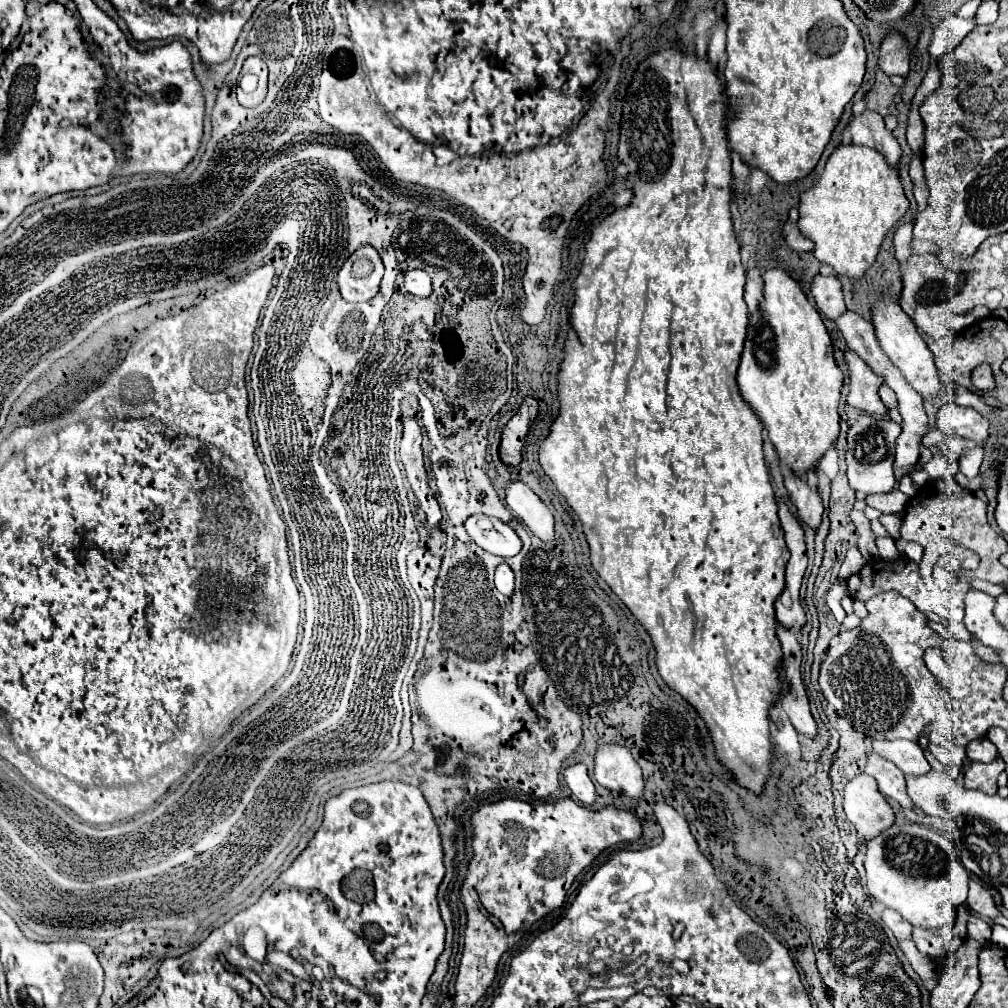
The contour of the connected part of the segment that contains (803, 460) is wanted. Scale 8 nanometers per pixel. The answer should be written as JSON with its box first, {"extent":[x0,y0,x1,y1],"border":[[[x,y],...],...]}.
{"extent":[738,268,842,478],"border":[[[780,268],[764,272],[764,300],[758,310],[750,314],[744,354],[738,368],[738,388],[744,402],[754,410],[762,426],[768,430],[768,440],[772,442],[780,462],[786,464],[792,474],[800,478],[806,476],[808,470],[814,470],[818,460],[838,440],[842,372],[834,360],[832,340],[818,310],[806,300],[800,284]]]}

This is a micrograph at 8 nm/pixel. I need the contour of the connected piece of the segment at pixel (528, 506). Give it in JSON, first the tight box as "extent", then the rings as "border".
{"extent":[504,480,554,540],"border":[[[512,480],[504,488],[504,502],[540,540],[554,540],[554,516],[548,506],[520,480]]]}

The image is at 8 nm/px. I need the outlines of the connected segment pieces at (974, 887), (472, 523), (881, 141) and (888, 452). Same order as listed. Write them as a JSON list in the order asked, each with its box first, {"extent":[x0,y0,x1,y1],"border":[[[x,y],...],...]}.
[{"extent":[966,880,1000,918],"border":[[[970,880],[970,892],[968,892],[966,904],[974,914],[980,914],[984,918],[994,918],[994,916],[1000,914],[996,904],[994,904],[992,894],[988,892],[988,888],[978,884],[976,880]]]},{"extent":[464,514,522,556],"border":[[[472,514],[464,520],[470,538],[486,552],[496,556],[516,556],[522,548],[518,534],[504,522],[486,514]]]},{"extent":[850,110,900,166],"border":[[[864,110],[862,116],[850,120],[850,134],[852,142],[860,146],[870,146],[880,150],[892,166],[898,166],[900,160],[900,146],[892,132],[884,128],[884,118],[878,112]]]},{"extent":[846,414,902,494],"border":[[[860,414],[856,422],[848,430],[848,448],[846,448],[846,464],[848,464],[848,480],[856,492],[864,494],[882,494],[890,492],[896,484],[894,470],[892,470],[892,454],[896,438],[900,436],[902,428],[890,420],[888,416],[878,414]]]}]

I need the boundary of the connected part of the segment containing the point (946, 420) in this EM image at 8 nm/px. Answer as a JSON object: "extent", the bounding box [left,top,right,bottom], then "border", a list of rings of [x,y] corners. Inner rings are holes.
{"extent":[936,402,992,442],"border":[[[948,402],[936,412],[936,428],[944,434],[956,434],[964,440],[986,442],[992,434],[992,426],[970,406]]]}

